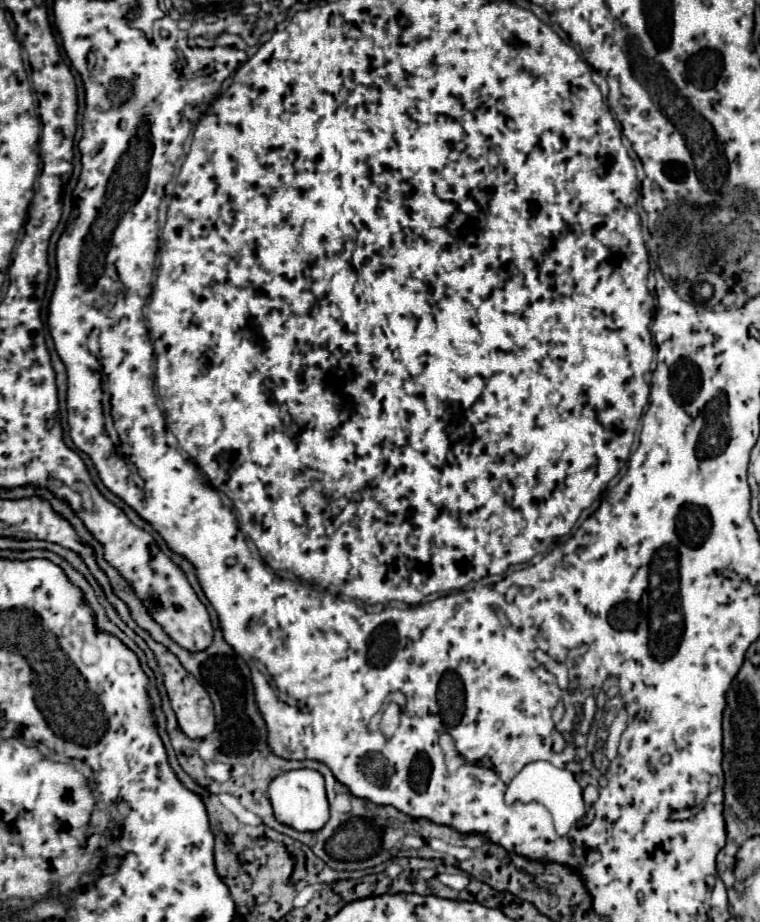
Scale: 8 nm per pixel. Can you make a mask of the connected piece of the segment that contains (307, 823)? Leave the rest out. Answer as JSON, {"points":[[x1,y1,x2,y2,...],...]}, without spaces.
{"points":[[296,769,278,775,268,787,268,797,276,819,296,831,318,831,328,821,328,801,324,791,324,779,318,771]]}

